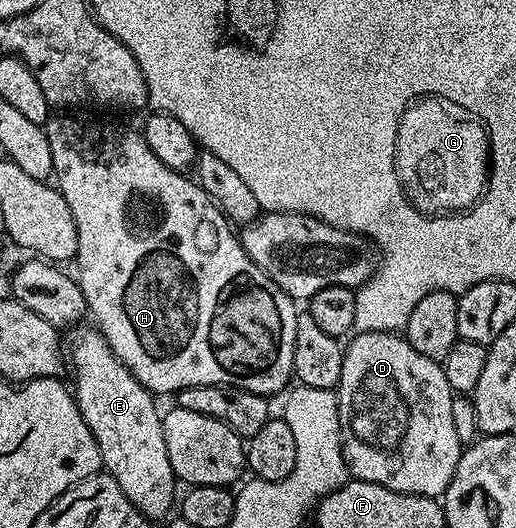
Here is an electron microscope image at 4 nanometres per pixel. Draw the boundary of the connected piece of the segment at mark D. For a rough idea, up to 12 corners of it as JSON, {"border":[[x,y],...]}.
{"border":[[355,333],[336,387],[349,473],[441,499],[464,449],[441,362]]}

